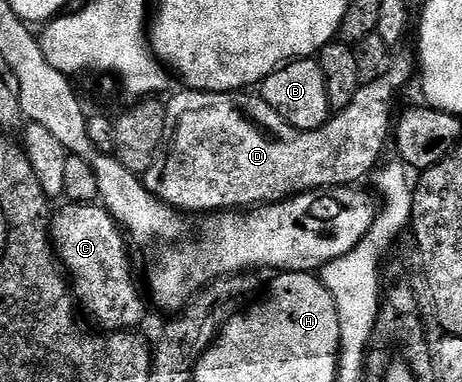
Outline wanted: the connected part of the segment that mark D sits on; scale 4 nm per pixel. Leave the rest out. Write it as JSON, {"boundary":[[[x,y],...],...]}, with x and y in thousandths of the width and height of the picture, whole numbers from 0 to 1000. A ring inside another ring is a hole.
{"boundary":[[[853,144],[831,194],[812,204],[812,215],[784,220],[768,257],[760,257],[760,277],[751,277],[751,288],[714,301],[697,335],[671,346],[649,346],[639,340],[639,330],[613,319],[613,309],[578,277],[563,246],[541,246],[530,236],[433,241],[420,230],[377,238],[357,272],[357,369],[331,432],[310,453],[314,495],[348,531],[394,558],[468,560],[481,550],[530,550],[541,539],[597,534],[630,513],[697,492],[779,484],[781,469],[805,463],[827,427],[825,406],[833,398],[833,374],[844,374],[846,327],[855,314],[851,270],[892,199],[896,207],[896,149],[892,157],[885,147]]]}

